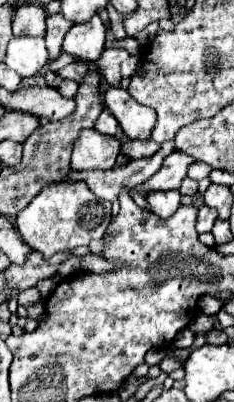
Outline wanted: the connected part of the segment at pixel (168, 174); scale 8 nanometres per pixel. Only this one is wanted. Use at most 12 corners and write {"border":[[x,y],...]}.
{"border":[[174,151],[160,171],[136,187],[138,193],[178,189],[194,163]]}

